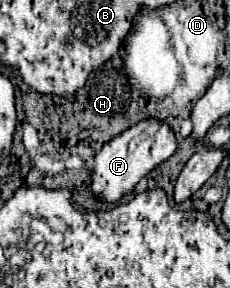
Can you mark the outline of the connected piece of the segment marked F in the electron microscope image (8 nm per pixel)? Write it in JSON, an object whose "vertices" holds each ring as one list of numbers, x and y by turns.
{"vertices":[[158,119,140,121,134,127,126,129,122,135,116,135,94,155,90,171,90,193,104,203,116,203,122,195,130,193,144,175,148,175,154,167,166,161,174,151,176,139,166,123]]}

